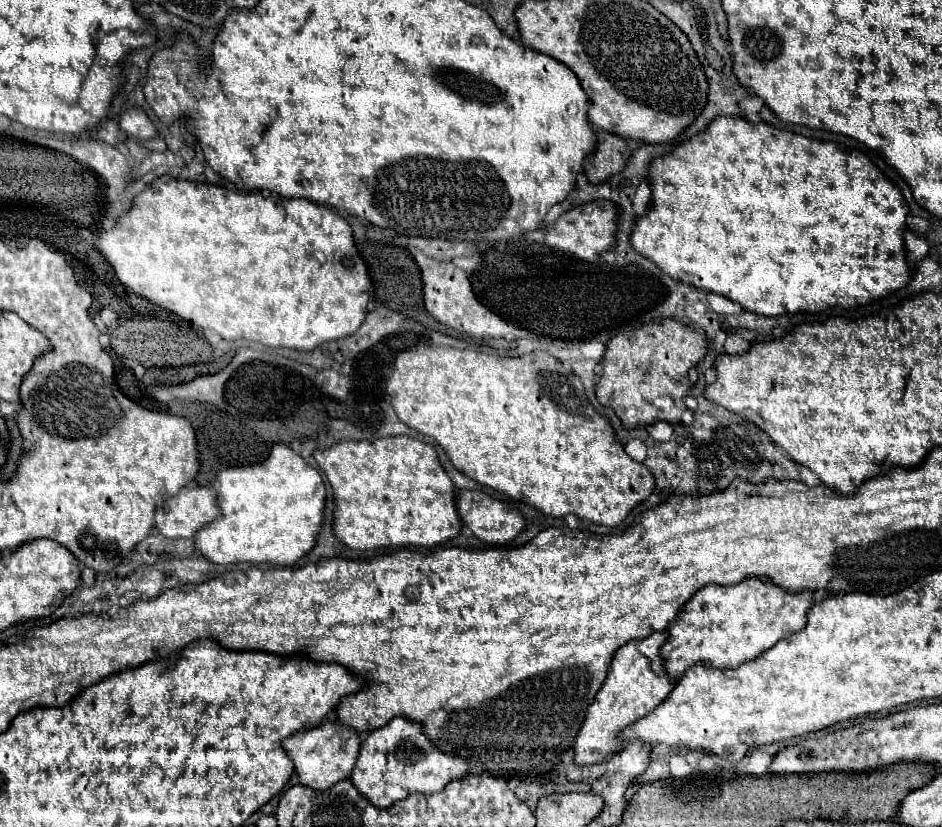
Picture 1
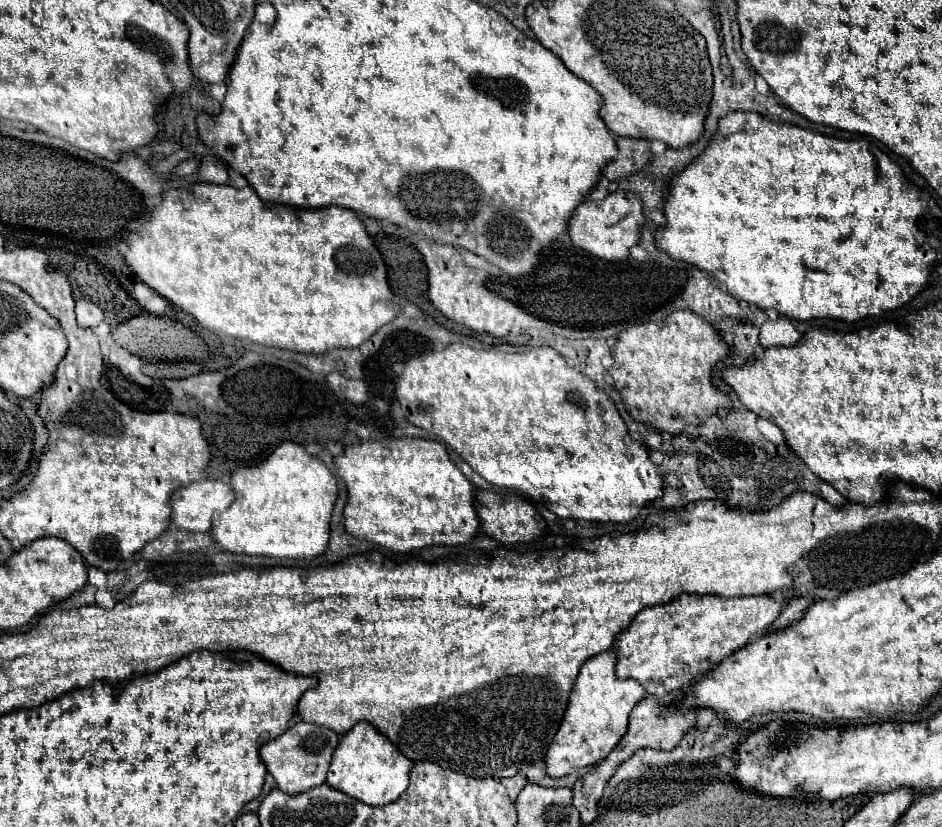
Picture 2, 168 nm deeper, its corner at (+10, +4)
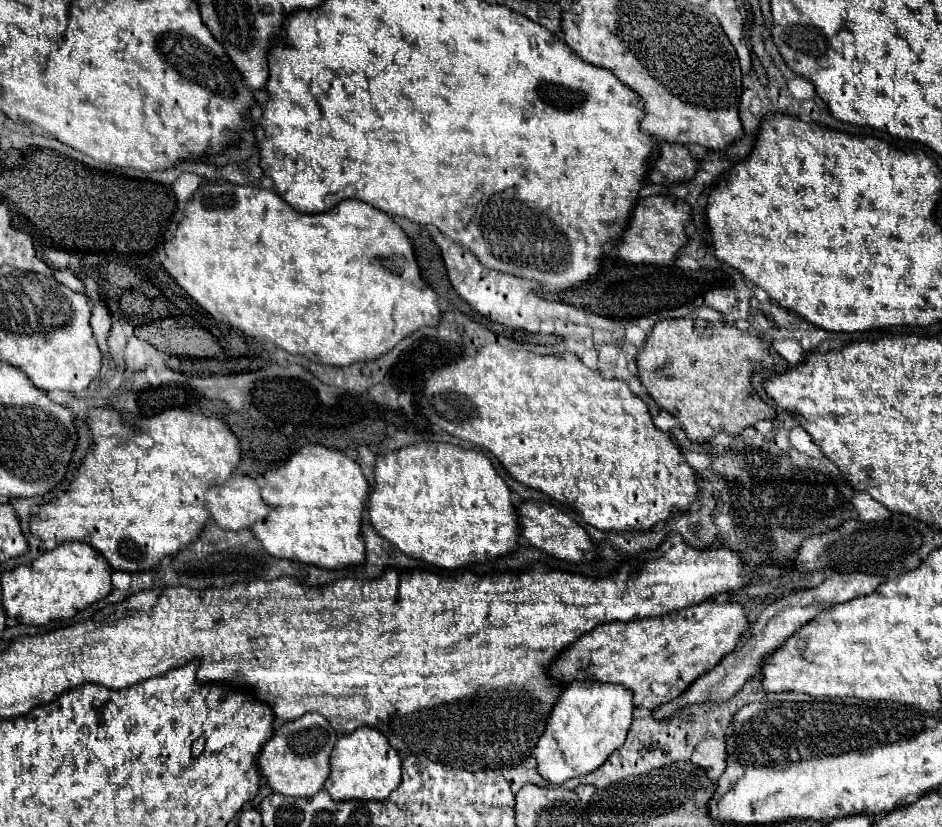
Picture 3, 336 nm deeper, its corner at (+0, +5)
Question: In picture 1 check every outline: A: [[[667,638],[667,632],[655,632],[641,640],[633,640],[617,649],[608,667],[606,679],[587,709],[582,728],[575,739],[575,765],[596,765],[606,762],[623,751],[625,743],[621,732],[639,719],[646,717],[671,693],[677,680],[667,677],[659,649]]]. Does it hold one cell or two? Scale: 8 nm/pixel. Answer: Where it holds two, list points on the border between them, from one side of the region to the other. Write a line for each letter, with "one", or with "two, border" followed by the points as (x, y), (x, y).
A: one

